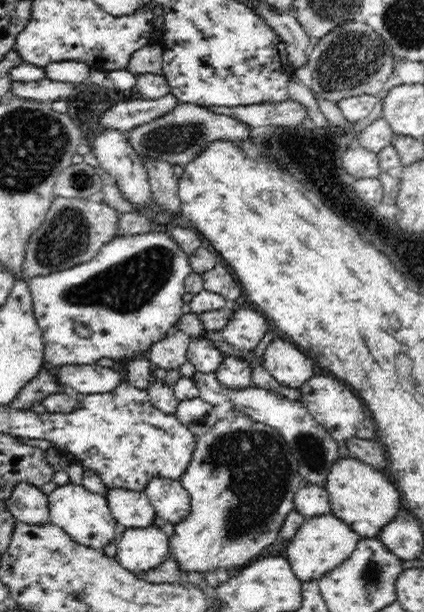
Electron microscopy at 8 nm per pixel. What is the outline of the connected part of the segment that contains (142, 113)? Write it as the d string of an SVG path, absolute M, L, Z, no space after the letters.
M172 93L157 100L125 100L110 108L98 121L102 129L120 129L127 134L139 124L166 115L178 104L179 101Z

